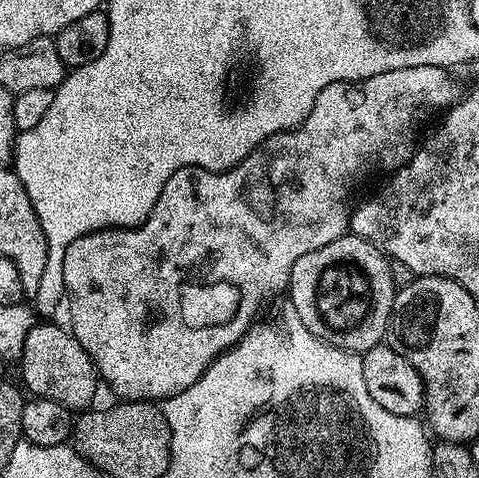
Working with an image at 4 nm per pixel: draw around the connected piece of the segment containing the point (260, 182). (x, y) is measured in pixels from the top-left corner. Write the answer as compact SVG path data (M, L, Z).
M414 66L404 70L388 70L384 74L376 74L363 80L338 80L335 84L324 86L304 122L287 132L278 132L269 136L259 148L248 158L244 158L235 168L227 172L211 172L203 168L181 168L164 182L164 190L158 195L158 201L149 209L146 220L136 228L102 228L98 232L89 232L64 250L64 286L66 287L65 303L70 304L69 331L84 346L87 354L93 358L94 367L101 383L106 384L123 401L144 400L147 402L164 402L169 396L180 394L192 386L204 374L204 370L214 359L221 356L227 348L233 348L243 334L255 323L254 315L258 312L262 300L274 296L277 292L285 293L290 286L292 266L296 266L296 258L316 250L320 246L328 246L336 238L347 235L350 227L350 212L346 208L346 199L350 196L350 180L354 180L370 164L370 159L379 152L382 160L389 166L401 166L410 159L416 144L410 141L410 128L414 128L422 120L425 112L433 108L449 110L460 99L460 84L454 80L453 74L440 66Z

